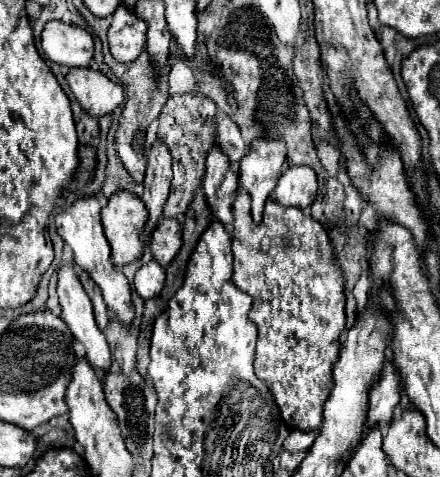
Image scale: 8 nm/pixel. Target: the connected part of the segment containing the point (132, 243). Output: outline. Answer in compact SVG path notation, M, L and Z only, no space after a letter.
M116 192L100 212L106 240L112 248L112 264L124 266L142 256L144 246L138 234L144 228L148 210L144 202L132 192Z

